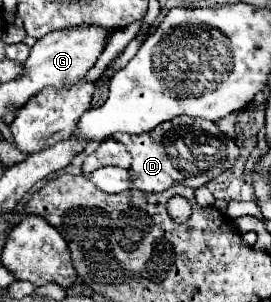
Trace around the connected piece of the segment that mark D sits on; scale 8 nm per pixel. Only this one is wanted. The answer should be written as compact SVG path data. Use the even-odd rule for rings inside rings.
M178 117L178 119L170 119L170 123L164 123L166 127L158 127L154 131L148 133L140 133L140 135L130 135L130 133L122 133L122 135L114 135L116 141L120 141L128 153L132 155L132 165L128 169L130 175L130 189L140 189L140 191L148 191L148 193L160 193L170 189L176 183L186 183L190 187L200 187L206 185L210 179L218 177L222 171L226 171L226 167L232 167L240 155L238 147L234 145L234 139L224 135L212 121L208 119L200 119L200 117Z

